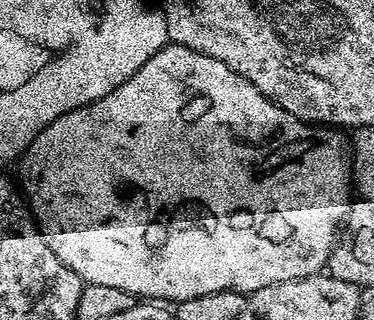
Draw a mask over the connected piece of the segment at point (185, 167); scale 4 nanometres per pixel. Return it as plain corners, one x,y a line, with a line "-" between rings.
169,42
165,44
162,50
158,50
158,54
154,54
154,58
150,58
150,62
146,62
146,66
142,66
142,70
138,70
133,76
126,78
126,82
122,82
122,86
118,86
110,94
106,94
86,106
75,108
58,118
54,118
54,122
46,125
38,134
38,138
34,138
34,142
30,142
30,146
24,151
24,155
19,157
20,176
18,175
18,184
24,193
25,200
28,201
28,207
32,209
32,214
36,218
36,225
40,227
41,234
46,238
46,242
50,246
50,250
54,250
54,254
58,254
60,261
70,270
74,270
74,274
78,274
85,284
114,286
118,290
126,290
138,298
147,298
152,302
169,302
168,300
179,302
186,298
199,298
201,294
214,294
218,290
249,294
262,289
262,287
314,276
317,273
323,273
327,269
328,259
332,253
332,247
336,244
337,237
339,237
342,221
348,216
349,207
354,199
354,160
350,155
349,141
347,144
343,140
344,136
345,133
340,130
337,131
335,127
320,127
307,124
305,120
294,118
294,114
282,110
273,100
263,96
258,90
258,86
246,82
246,78
242,78
242,74
230,70
230,66
218,62
218,58
210,58
206,54
198,54
198,50
190,50
181,44

